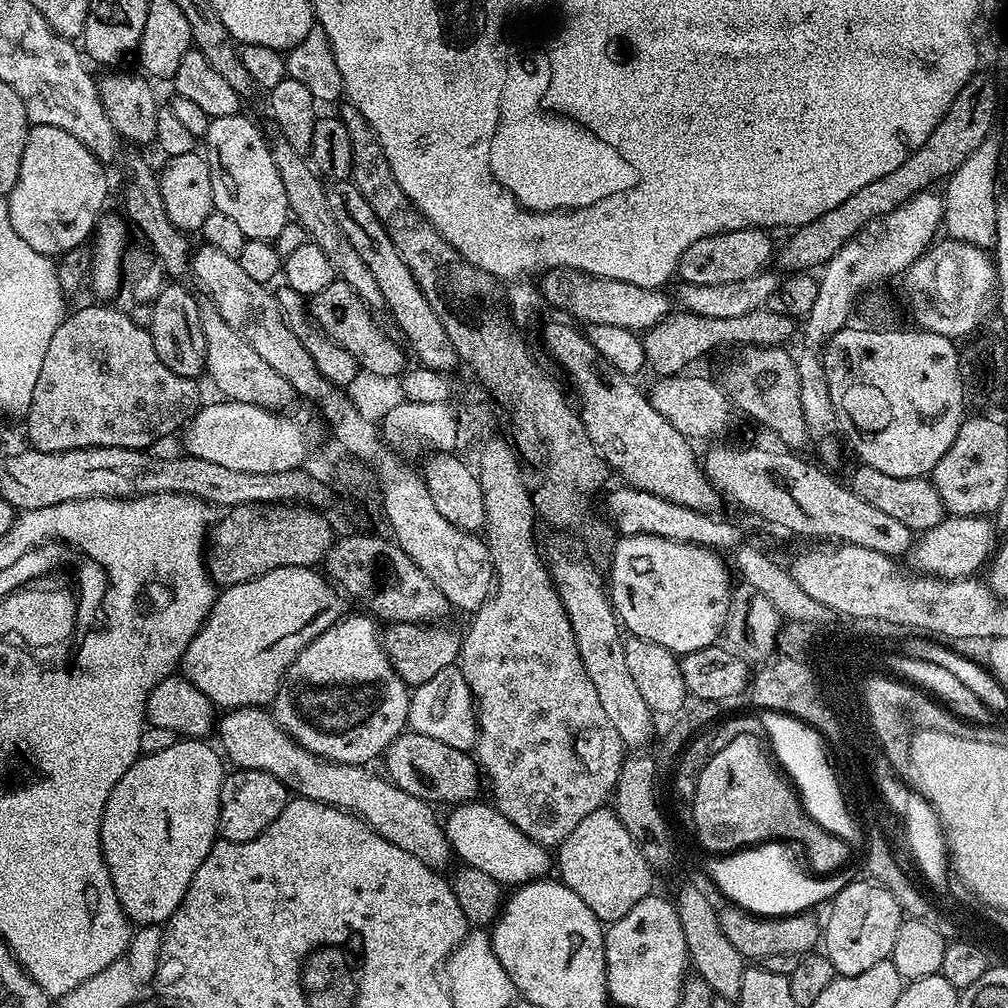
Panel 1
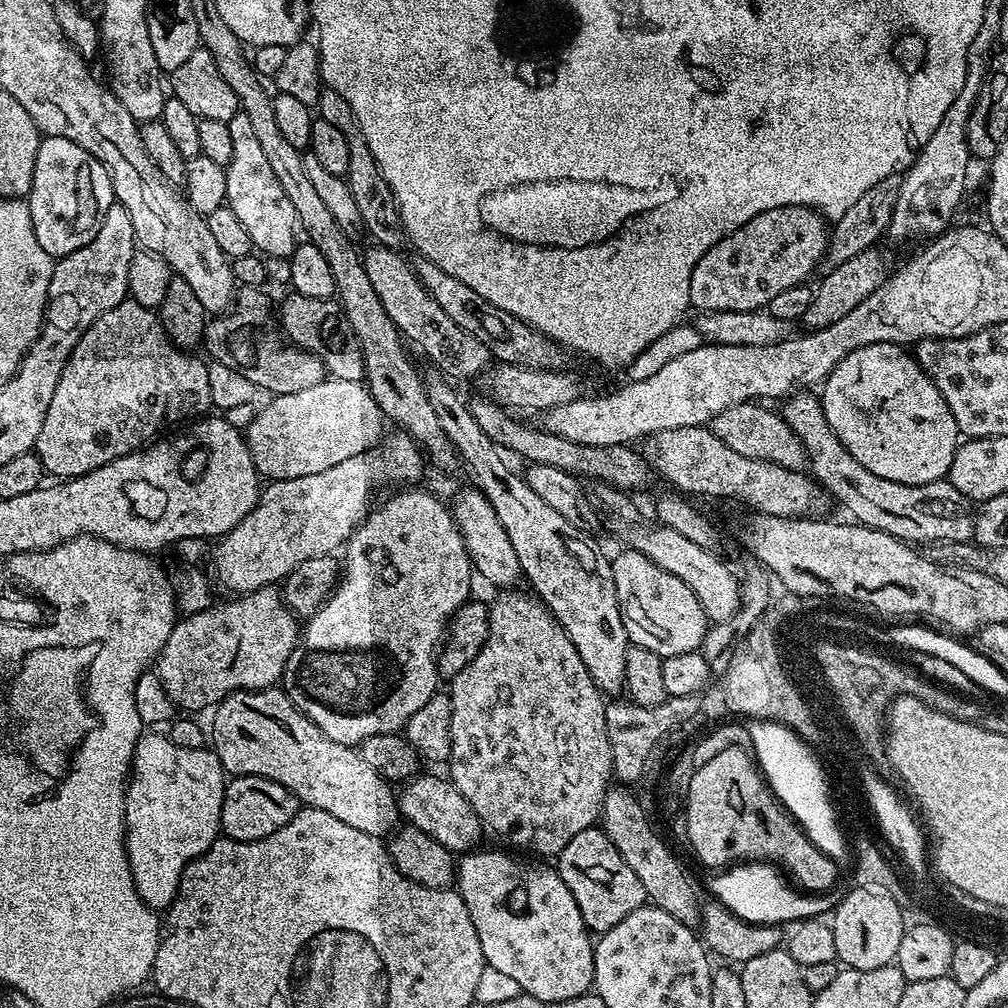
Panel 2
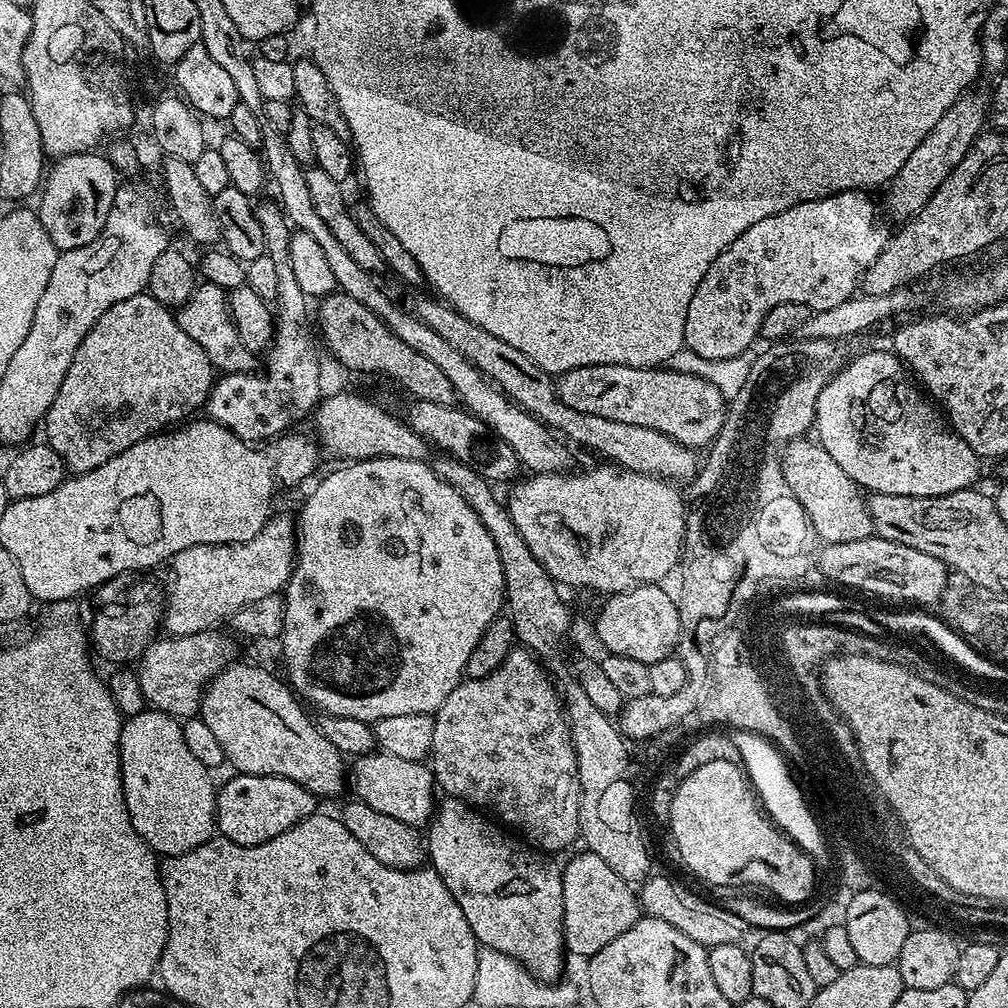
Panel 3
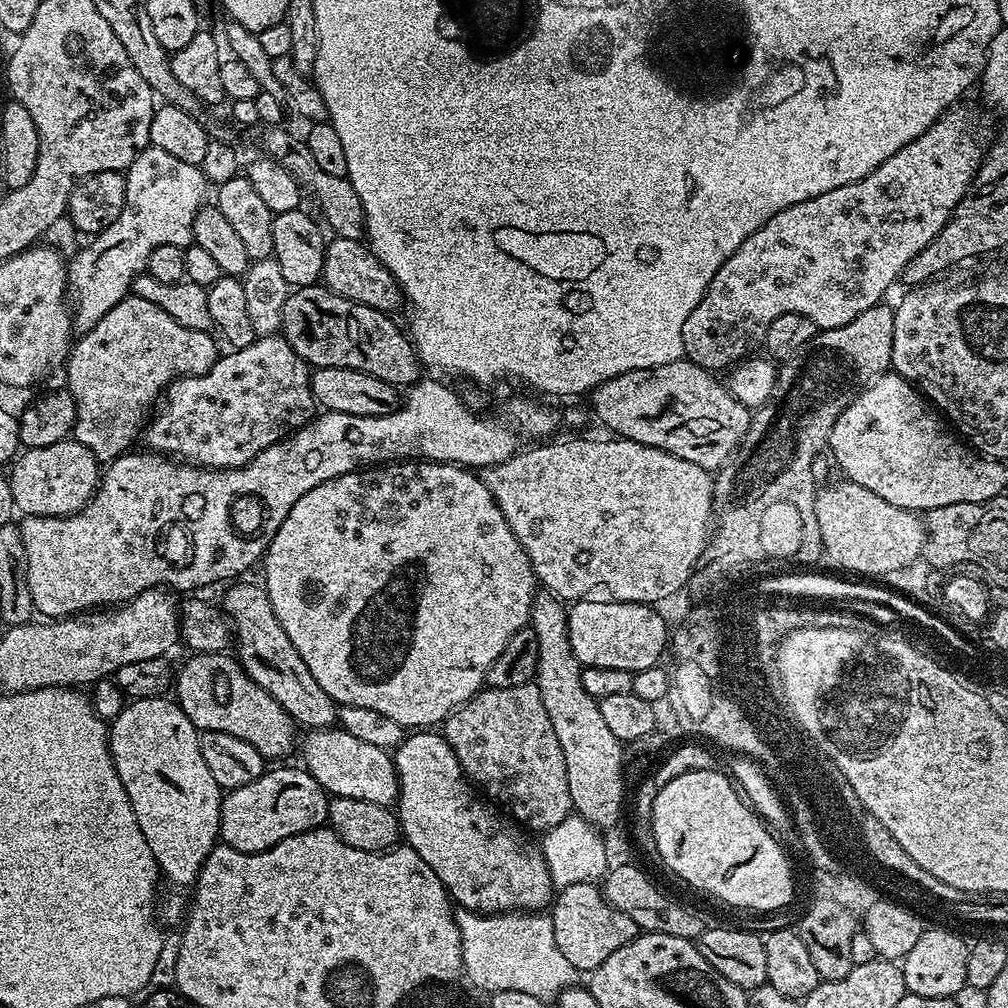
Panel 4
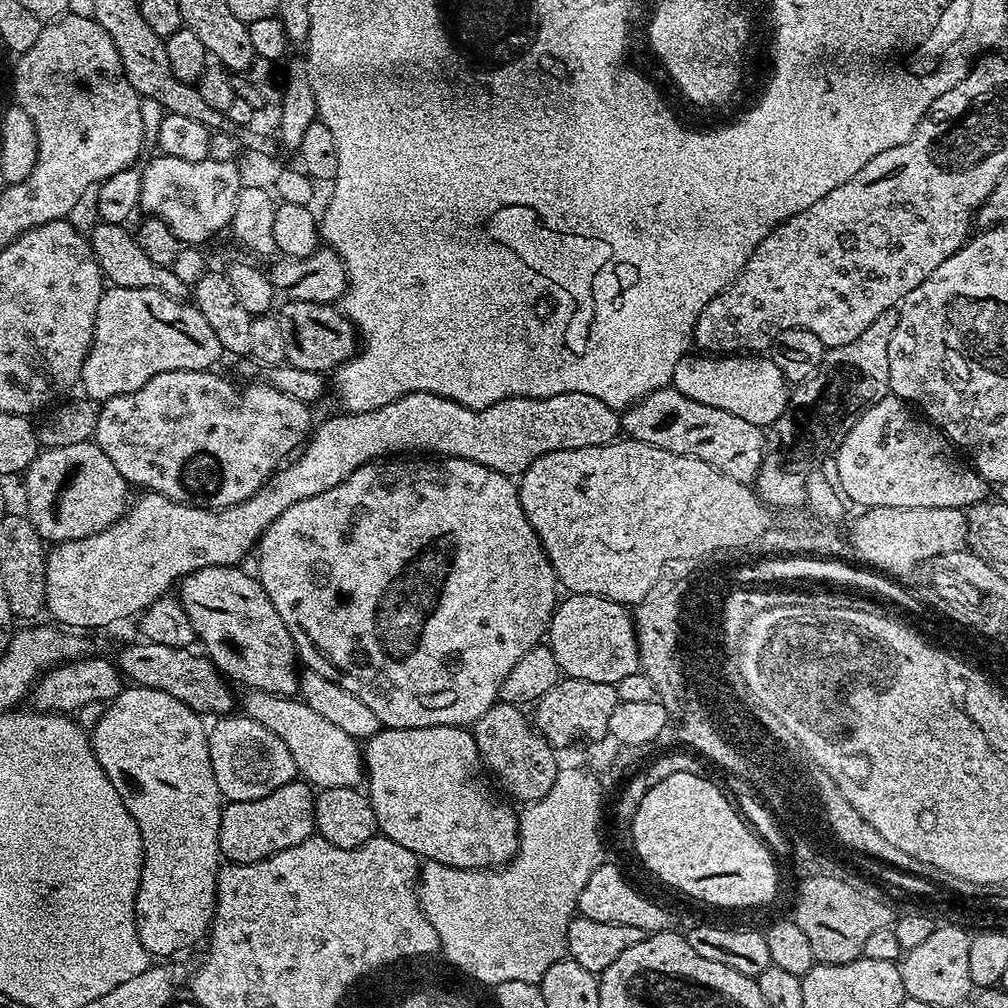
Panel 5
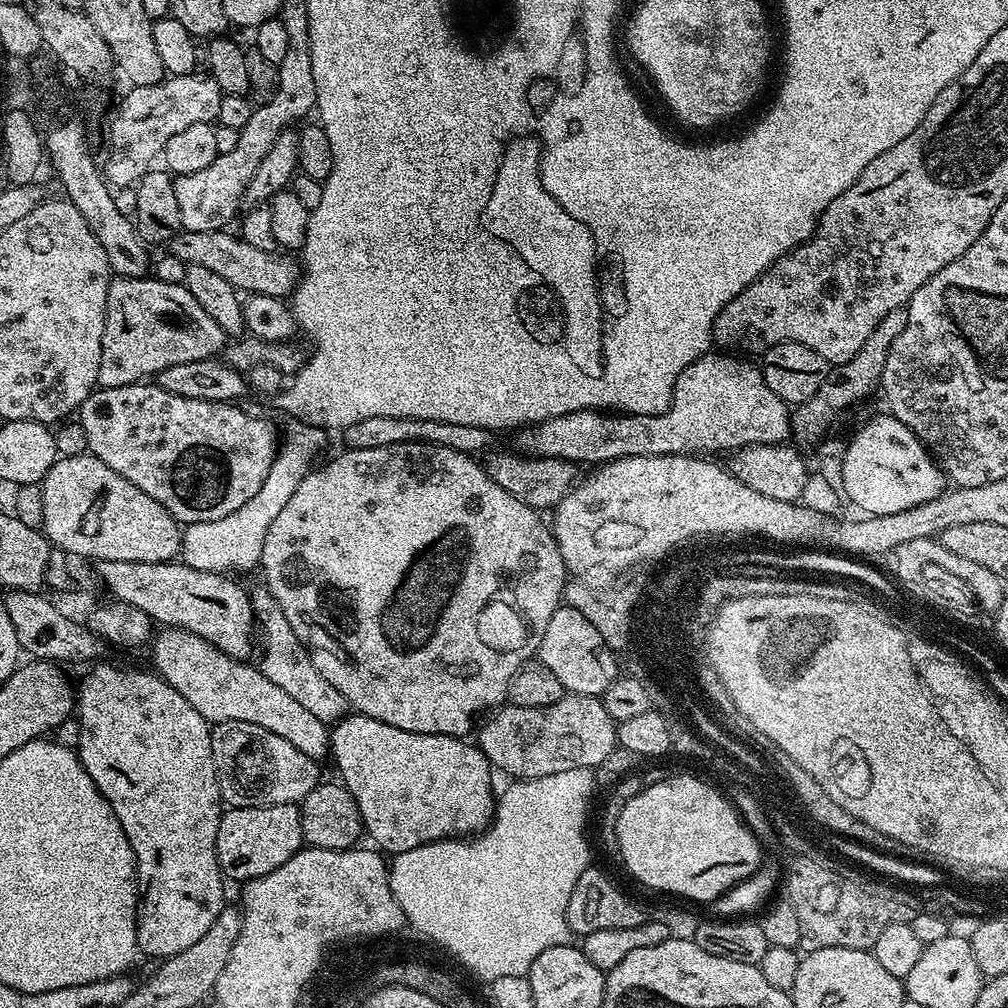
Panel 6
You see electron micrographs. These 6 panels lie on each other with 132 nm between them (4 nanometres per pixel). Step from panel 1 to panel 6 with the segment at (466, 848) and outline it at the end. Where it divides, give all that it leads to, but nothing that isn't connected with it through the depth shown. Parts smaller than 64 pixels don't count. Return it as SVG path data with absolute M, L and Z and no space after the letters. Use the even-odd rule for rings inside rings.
M161 627L151 641L151 648L152 660L156 663L155 671L171 688L178 690L178 694L182 694L182 698L186 698L186 702L190 702L190 706L194 706L194 710L198 710L198 714L202 714L202 718L208 721L209 725L221 724L227 720L250 722L270 730L270 734L278 734L278 738L286 738L290 746L302 750L302 754L306 754L311 760L320 762L323 761L323 756L329 755L330 732L325 724L314 718L314 714L310 714L310 710L303 708L296 699L290 698L286 690L280 689L275 682L270 682L270 678L261 674L255 663L230 658L222 650L218 650L218 646L206 642L206 638L190 634L181 628Z

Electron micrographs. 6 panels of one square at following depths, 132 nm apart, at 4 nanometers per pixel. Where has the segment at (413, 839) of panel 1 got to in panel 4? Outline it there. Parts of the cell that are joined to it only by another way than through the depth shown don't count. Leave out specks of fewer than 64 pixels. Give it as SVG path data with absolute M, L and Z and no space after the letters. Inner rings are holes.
M202 652L192 654L174 676L174 699L179 704L181 710L194 722L194 726L200 732L221 732L222 734L234 734L234 738L242 738L242 742L250 742L258 754L264 756L265 761L276 762L279 756L288 756L292 752L292 739L298 733L297 725L290 714L270 698L250 674L240 665L239 659L228 652Z

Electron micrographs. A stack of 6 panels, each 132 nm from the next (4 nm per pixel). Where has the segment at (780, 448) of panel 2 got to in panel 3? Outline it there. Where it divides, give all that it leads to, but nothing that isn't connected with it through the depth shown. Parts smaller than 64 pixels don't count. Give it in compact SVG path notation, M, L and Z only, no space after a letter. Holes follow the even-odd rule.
M808 439L791 440L783 449L782 463L786 486L790 486L790 490L794 490L794 498L802 502L817 537L824 544L837 544L858 542L860 538L873 535L868 502L860 485L852 481L850 474L846 474L830 454L826 454L819 442Z

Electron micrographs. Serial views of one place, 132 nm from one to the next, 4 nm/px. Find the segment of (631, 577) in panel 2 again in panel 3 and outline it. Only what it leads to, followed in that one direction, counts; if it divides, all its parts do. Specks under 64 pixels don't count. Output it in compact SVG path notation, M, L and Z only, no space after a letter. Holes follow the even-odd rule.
M659 583L640 584L628 592L607 597L608 605L596 616L596 636L608 654L622 654L643 664L666 658L680 643L680 609L677 601L663 592Z

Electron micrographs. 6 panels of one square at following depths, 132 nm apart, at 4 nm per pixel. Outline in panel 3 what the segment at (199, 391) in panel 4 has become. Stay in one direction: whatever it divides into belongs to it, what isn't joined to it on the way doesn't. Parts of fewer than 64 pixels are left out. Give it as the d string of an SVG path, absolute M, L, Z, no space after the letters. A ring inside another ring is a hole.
M279 203L255 205L256 217L258 218L258 226L262 226L262 234L266 234L266 260L272 264L276 275L278 276L278 288L275 303L281 304L284 308L276 308L274 312L274 335L272 343L266 349L266 355L263 357L264 364L268 369L265 372L253 370L250 372L229 372L221 375L219 379L213 383L212 392L208 396L206 405L207 419L218 422L222 426L226 426L226 430L230 430L239 438L239 440L247 440L249 442L260 442L256 440L271 441L273 438L279 437L281 434L287 433L291 424L296 424L299 420L304 420L313 415L317 409L317 405L322 400L320 394L320 356L316 353L316 348L312 345L312 336L308 333L308 316L304 313L304 304L306 298L302 294L302 286L298 286L298 282L294 278L294 270L290 270L290 238L293 229L290 227L288 220Z

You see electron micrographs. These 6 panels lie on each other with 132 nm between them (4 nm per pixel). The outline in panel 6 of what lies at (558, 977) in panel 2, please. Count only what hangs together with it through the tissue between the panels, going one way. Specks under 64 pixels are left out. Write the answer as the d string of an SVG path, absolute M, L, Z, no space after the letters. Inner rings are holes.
M359 714L345 715L343 720L331 725L331 759L336 759L336 768L341 776L339 779L354 802L358 802L367 839L369 836L373 840L371 843L381 853L414 850L423 844L433 844L435 840L471 838L491 824L494 815L494 769L479 747L468 742L459 736L414 734L410 730L398 730L398 726Z

